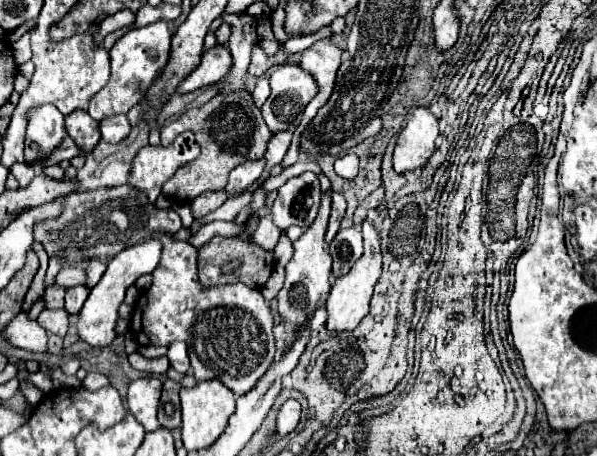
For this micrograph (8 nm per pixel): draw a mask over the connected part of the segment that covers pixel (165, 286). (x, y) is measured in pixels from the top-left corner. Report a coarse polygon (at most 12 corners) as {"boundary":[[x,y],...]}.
{"boundary":[[161,239],[135,303],[141,346],[185,341],[197,381],[253,389],[275,355],[259,289],[201,287],[197,249]]}

